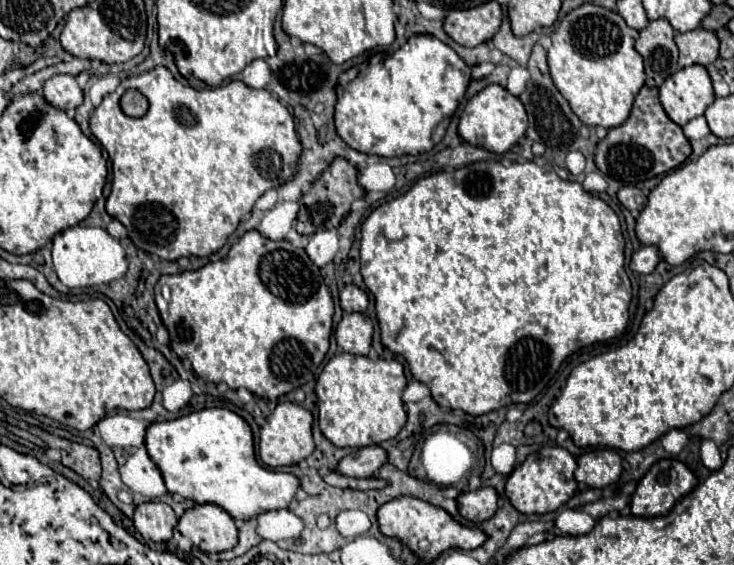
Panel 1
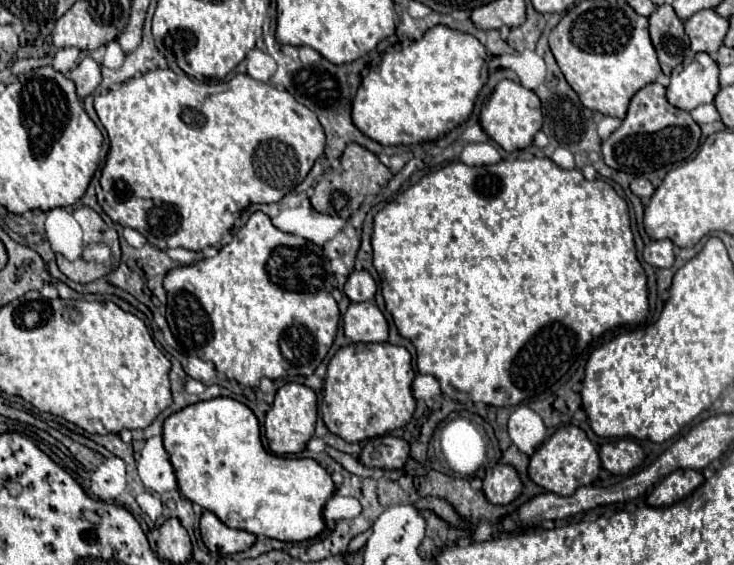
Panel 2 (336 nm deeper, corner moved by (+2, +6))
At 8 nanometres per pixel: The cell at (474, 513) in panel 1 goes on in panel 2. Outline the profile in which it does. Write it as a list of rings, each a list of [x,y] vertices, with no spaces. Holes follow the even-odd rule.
[[[497,463],[487,469],[487,475],[483,479],[483,491],[491,503],[507,505],[521,495],[521,489],[523,483],[515,467]]]

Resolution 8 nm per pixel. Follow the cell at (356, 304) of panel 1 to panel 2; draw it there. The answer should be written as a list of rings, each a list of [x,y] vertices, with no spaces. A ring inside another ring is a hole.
[[[353,271],[347,277],[345,293],[351,301],[373,301],[373,297],[377,293],[375,279],[371,277],[369,271]]]

